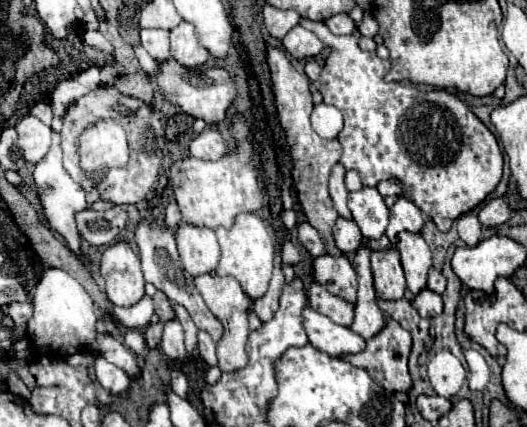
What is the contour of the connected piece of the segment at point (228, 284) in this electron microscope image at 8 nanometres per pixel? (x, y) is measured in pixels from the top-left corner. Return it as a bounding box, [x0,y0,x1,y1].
[194,275,252,373]

